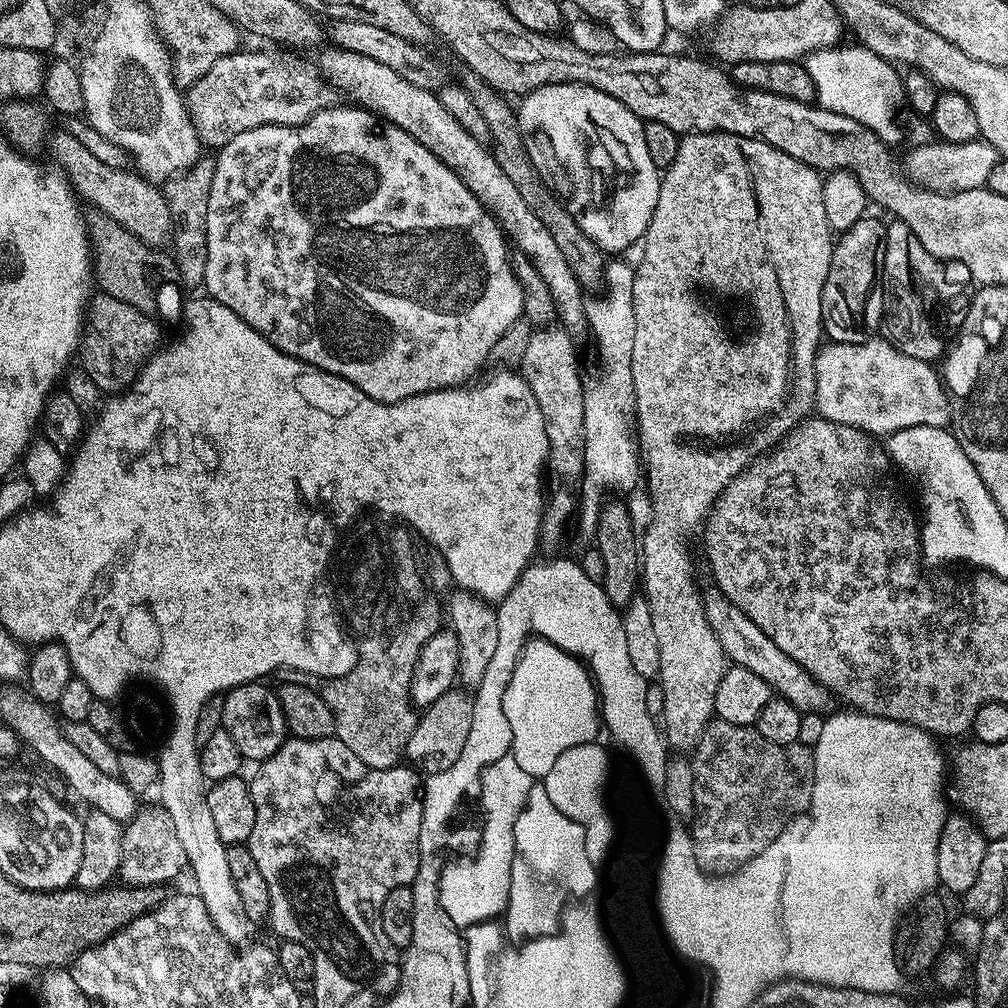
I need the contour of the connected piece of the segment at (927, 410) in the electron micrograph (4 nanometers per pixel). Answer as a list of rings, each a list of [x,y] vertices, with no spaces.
[[[873,338],[866,342],[857,344],[833,344],[825,343],[820,351],[816,353],[816,406],[815,411],[821,417],[835,424],[845,424],[851,428],[858,428],[861,432],[867,432],[873,437],[887,437],[889,434],[898,430],[906,430],[910,426],[934,426],[935,428],[948,428],[952,419],[952,409],[948,407],[948,393],[945,389],[944,382],[939,371],[936,372],[931,363],[918,358],[910,358],[910,354],[902,354],[889,340],[883,338]]]

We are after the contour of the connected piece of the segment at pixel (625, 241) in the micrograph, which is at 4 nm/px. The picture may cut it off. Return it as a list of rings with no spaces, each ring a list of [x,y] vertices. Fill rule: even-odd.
[[[547,84],[529,92],[518,104],[520,129],[534,166],[551,182],[566,210],[582,226],[586,235],[605,254],[624,254],[631,244],[639,245],[650,226],[654,206],[658,206],[661,169],[654,166],[646,151],[645,121],[639,120],[618,98],[586,84]]]

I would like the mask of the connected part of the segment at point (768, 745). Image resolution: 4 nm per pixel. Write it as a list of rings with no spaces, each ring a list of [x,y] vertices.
[[[725,721],[708,729],[695,758],[699,815],[691,834],[696,837],[693,850],[704,873],[709,868],[712,868],[712,874],[724,872],[724,868],[741,868],[782,834],[780,824],[797,819],[812,803],[812,748],[807,744],[797,742],[778,746],[778,742],[762,738],[755,726]]]

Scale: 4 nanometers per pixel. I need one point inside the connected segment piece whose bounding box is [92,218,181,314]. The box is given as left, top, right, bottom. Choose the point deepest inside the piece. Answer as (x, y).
(130, 271)

